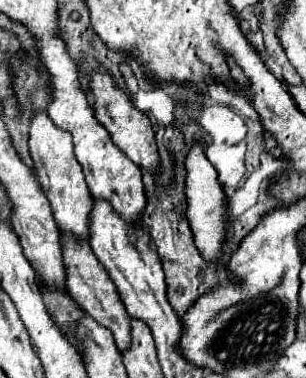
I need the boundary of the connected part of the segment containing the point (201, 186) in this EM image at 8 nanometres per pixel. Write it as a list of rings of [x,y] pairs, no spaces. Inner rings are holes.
[[[192,145],[190,153],[186,157],[186,169],[188,169],[188,177],[186,177],[188,211],[186,211],[186,217],[190,221],[196,247],[200,249],[204,259],[212,261],[212,259],[222,255],[222,251],[220,251],[220,243],[222,243],[222,235],[224,235],[224,193],[222,193],[222,185],[218,183],[218,173],[212,167],[212,163],[206,159],[202,145]]]

